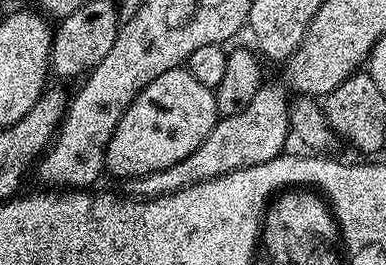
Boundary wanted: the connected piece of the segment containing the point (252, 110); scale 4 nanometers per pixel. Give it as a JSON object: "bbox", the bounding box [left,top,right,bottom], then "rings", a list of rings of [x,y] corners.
{"bbox":[125,85,289,199],"rings":[[[264,85],[259,88],[257,97],[253,97],[253,101],[249,101],[249,105],[245,105],[241,113],[222,116],[209,133],[209,137],[205,137],[203,144],[193,149],[193,153],[189,153],[185,161],[177,161],[177,165],[169,165],[169,169],[161,169],[157,173],[128,179],[125,187],[131,190],[128,192],[132,196],[156,199],[159,195],[171,195],[194,183],[276,159],[278,155],[284,154],[286,147],[283,146],[286,145],[287,139],[289,140],[288,106],[289,94],[287,95],[285,88]]]}

